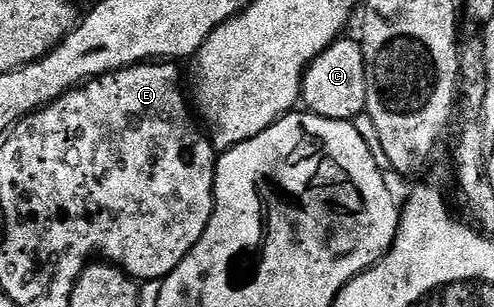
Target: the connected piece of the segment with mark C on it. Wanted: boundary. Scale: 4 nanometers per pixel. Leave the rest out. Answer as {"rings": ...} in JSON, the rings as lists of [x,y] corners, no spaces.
{"rings":[[[341,36],[308,65],[300,85],[303,105],[311,113],[339,122],[355,120],[368,109],[366,104],[366,64],[364,53],[355,37]]]}

